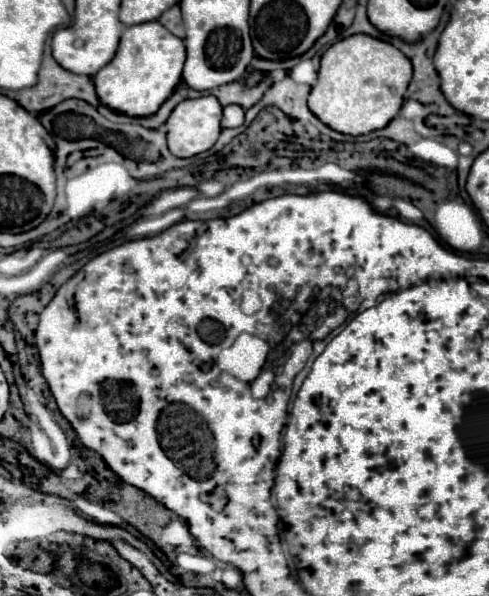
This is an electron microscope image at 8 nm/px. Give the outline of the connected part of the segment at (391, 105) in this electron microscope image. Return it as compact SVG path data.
M352 35L334 43L322 55L318 83L310 91L308 109L338 133L368 135L396 117L410 79L412 63L402 51L370 35Z

